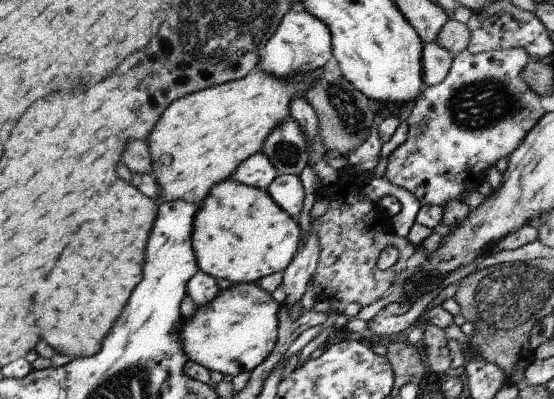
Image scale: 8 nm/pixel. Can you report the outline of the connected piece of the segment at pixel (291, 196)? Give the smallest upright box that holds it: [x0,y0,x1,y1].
[266,176,303,218]

